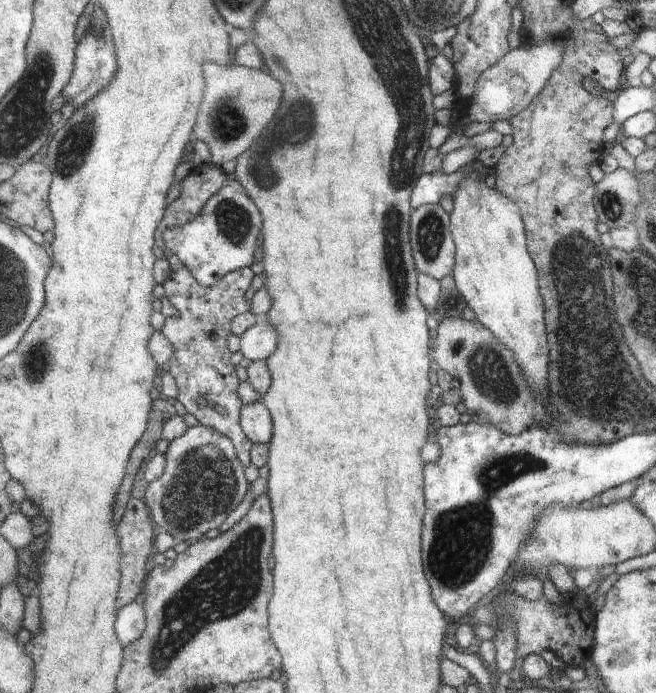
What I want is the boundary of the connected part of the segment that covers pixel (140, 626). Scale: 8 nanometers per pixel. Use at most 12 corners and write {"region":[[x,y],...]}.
{"region":[[145,605],[119,611],[117,633],[125,648],[147,629]]}

